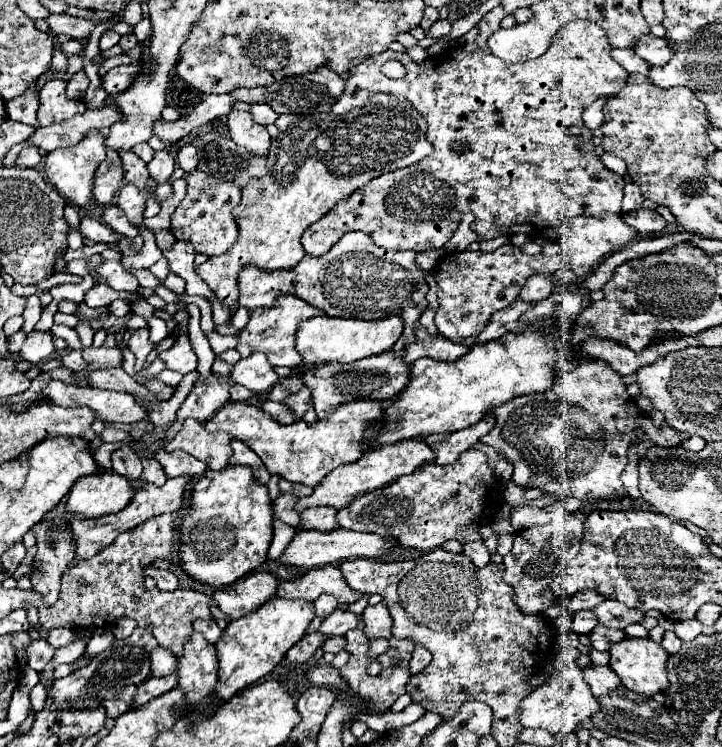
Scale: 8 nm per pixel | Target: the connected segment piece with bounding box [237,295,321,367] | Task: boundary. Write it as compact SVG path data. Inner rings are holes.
M281 295L275 303L275 307L271 309L255 309L251 313L251 319L247 323L247 327L239 333L239 343L237 343L237 351L241 353L241 357L249 357L251 353L265 353L269 363L273 367L297 367L301 363L301 355L295 349L295 335L297 335L297 327L303 319L311 319L315 315L319 315L321 311L317 311L315 307L311 307L309 303L303 303L297 297L287 297Z

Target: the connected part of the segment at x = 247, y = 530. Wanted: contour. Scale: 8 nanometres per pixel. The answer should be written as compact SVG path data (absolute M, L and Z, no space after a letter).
M227 465L221 471L207 471L195 485L193 485L193 499L191 509L183 517L181 523L181 565L183 569L197 581L209 583L213 587L229 585L243 575L255 571L265 559L267 549L271 543L271 499L267 495L267 487L253 477L253 469L247 465Z

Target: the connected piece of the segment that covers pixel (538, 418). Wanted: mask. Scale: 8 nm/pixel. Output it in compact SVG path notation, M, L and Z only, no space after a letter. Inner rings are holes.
M581 361L581 365L573 371L557 371L551 391L535 397L523 395L519 399L513 399L511 403L505 403L503 407L499 407L499 411L493 411L495 429L487 435L485 443L497 447L499 455L503 455L515 467L511 479L521 487L539 487L549 495L577 497L591 503L599 499L619 499L625 497L625 487L619 477L627 465L627 447L631 445L631 441L639 439L639 457L643 457L643 451L651 447L651 443L675 447L683 439L687 439L687 435L673 431L667 423L657 429L645 415L652 410L653 405L646 397L640 395L631 399L627 395L623 377L615 373L607 363Z

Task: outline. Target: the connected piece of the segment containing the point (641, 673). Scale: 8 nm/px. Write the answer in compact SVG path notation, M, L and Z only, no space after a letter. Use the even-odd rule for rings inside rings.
M625 637L623 641L615 643L609 647L609 667L619 675L621 683L631 689L637 691L639 695L647 695L653 697L655 693L665 691L665 687L669 685L667 679L667 659L669 653L661 647L661 643L655 643L653 639L633 639L633 637Z

